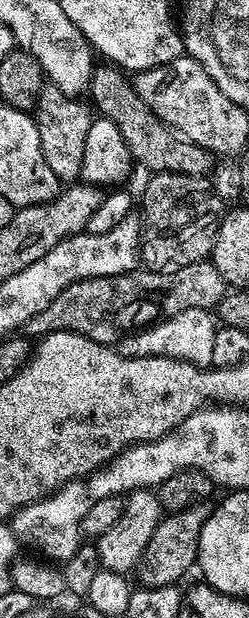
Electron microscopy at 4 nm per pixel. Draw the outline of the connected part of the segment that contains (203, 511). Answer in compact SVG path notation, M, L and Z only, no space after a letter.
M210 500L199 501L191 508L180 513L168 513L160 520L152 538L146 544L137 559L133 570L133 577L138 584L145 589L160 589L166 585L175 587L179 580L186 575L196 564L199 556L199 540L201 539L201 527L209 519L213 505Z

